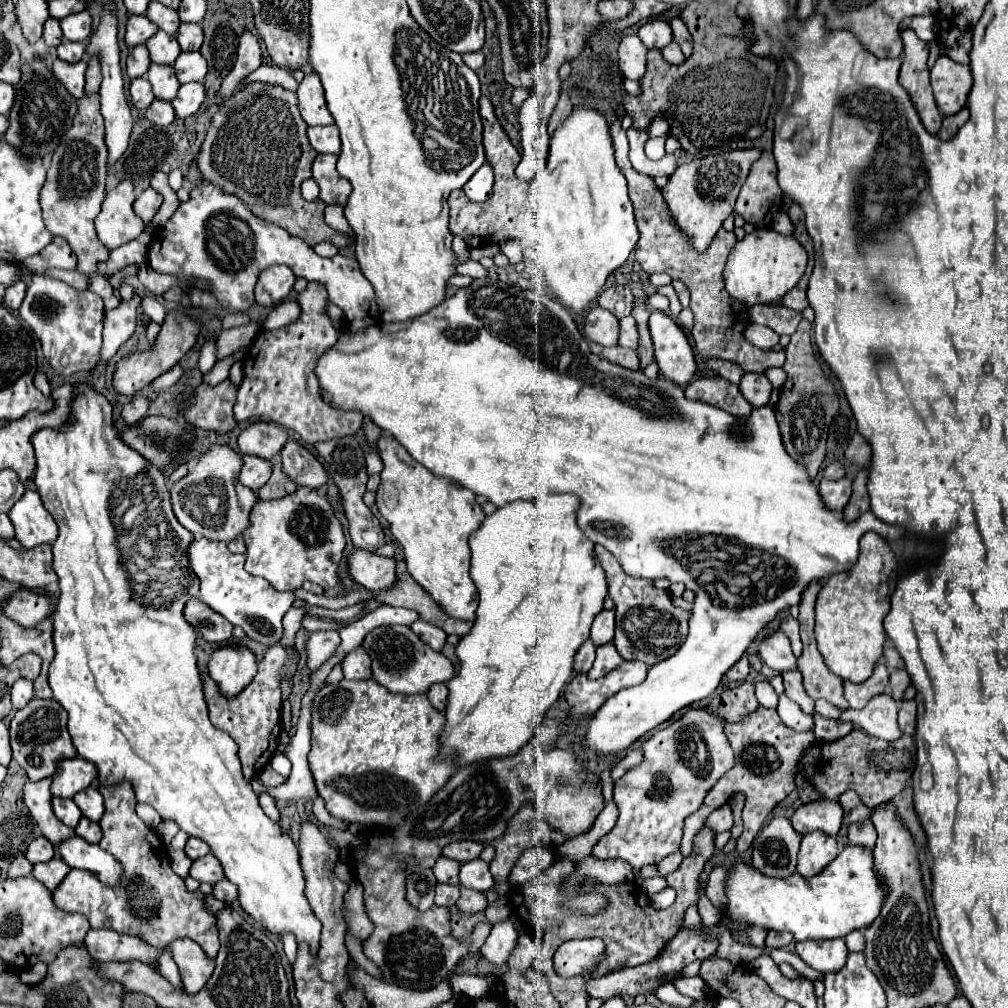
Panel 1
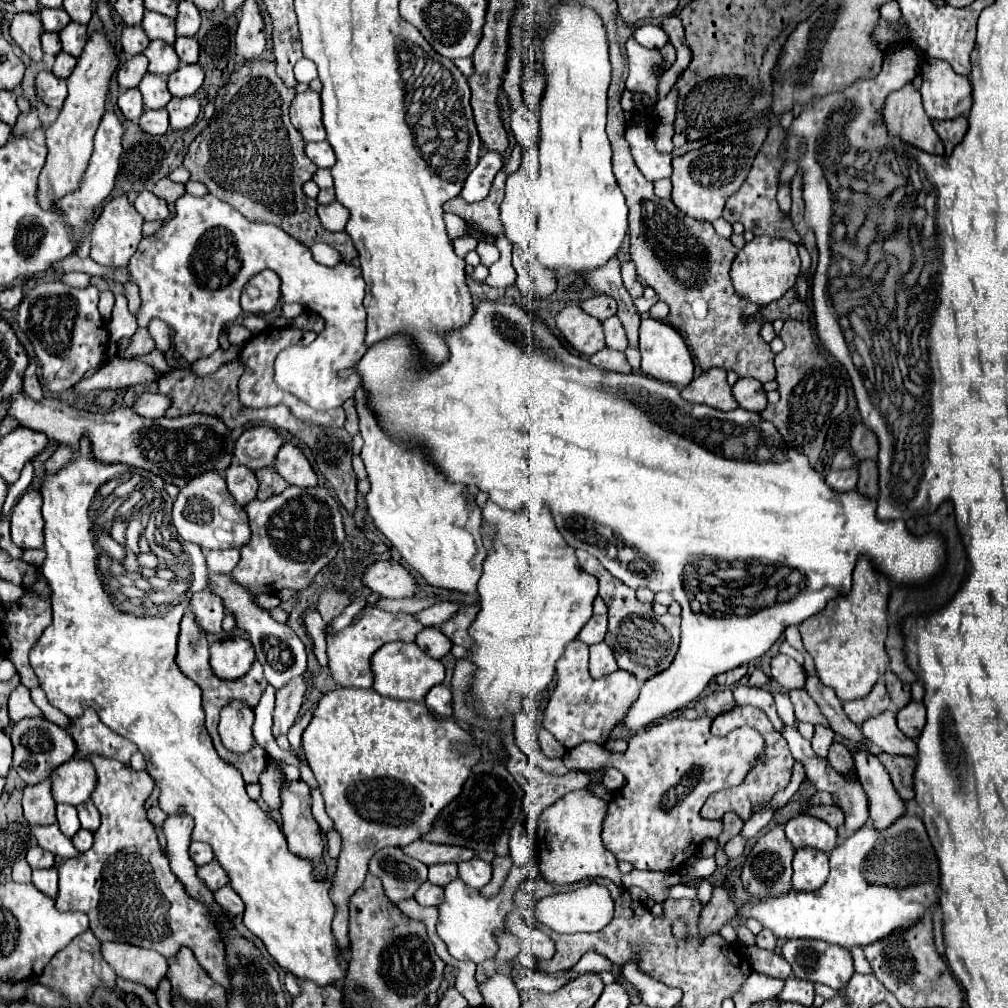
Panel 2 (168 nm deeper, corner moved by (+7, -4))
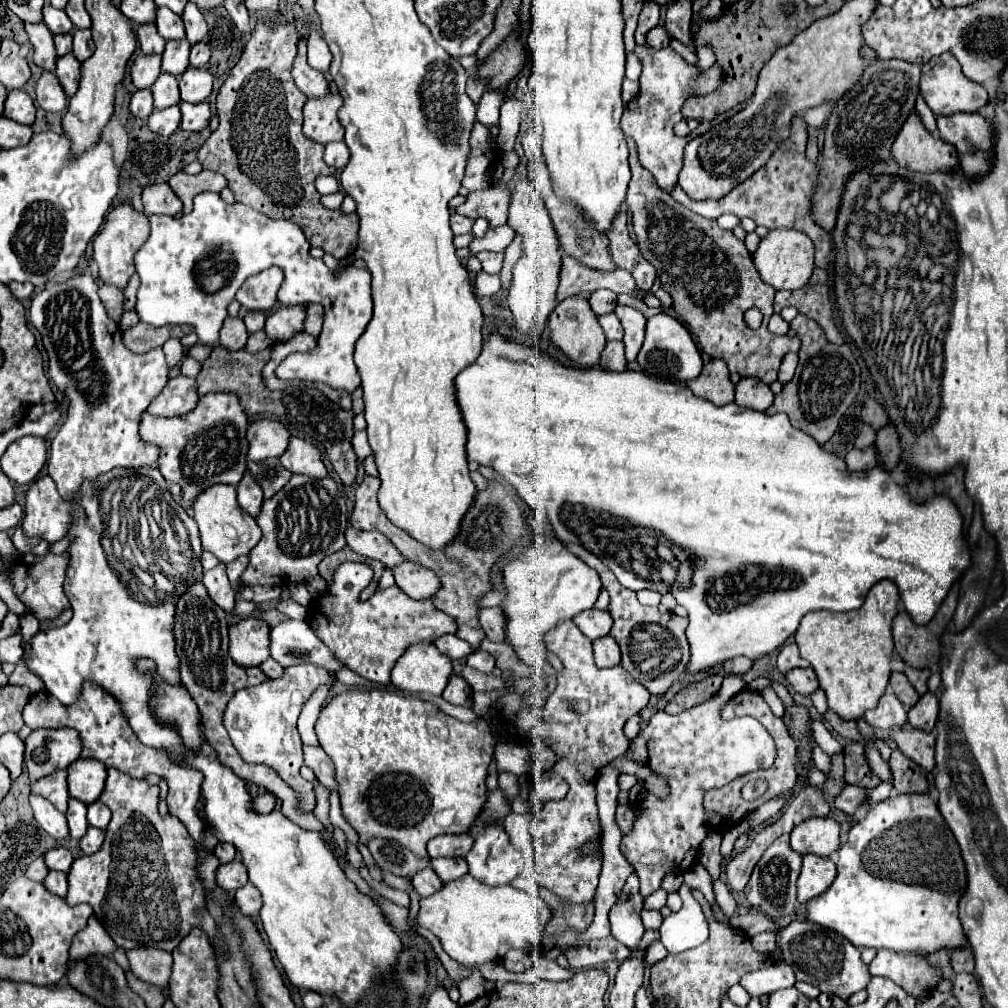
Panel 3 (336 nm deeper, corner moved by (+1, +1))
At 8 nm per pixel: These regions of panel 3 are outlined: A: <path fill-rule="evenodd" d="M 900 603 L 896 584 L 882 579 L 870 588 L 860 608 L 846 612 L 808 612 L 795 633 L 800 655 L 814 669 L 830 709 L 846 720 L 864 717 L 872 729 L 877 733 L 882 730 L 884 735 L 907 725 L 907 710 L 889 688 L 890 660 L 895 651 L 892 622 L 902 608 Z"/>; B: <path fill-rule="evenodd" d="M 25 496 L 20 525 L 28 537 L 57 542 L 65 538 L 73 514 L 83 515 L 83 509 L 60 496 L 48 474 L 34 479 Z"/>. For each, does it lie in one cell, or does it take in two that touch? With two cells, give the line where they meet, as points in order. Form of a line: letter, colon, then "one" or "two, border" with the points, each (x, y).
A: two, border (888, 687), (881, 694), (875, 706), (863, 712), (863, 716)
B: one

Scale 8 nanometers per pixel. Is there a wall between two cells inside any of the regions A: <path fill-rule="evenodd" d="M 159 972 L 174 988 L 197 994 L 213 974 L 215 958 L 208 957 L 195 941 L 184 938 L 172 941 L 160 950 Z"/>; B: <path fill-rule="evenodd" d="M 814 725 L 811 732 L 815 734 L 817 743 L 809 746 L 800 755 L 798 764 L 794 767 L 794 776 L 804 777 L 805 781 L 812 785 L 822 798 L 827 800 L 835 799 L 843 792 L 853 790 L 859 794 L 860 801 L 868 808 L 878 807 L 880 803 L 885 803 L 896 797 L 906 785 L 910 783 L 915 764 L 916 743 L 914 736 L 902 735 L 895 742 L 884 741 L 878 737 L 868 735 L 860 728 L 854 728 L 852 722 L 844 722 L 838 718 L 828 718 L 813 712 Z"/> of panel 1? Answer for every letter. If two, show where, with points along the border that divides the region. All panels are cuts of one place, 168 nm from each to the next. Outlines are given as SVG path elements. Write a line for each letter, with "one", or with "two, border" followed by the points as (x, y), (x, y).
A: two, border (167, 948), (171, 958), (177, 965), (184, 989)
B: two, border (853, 727), (846, 734), (835, 740), (817, 742)

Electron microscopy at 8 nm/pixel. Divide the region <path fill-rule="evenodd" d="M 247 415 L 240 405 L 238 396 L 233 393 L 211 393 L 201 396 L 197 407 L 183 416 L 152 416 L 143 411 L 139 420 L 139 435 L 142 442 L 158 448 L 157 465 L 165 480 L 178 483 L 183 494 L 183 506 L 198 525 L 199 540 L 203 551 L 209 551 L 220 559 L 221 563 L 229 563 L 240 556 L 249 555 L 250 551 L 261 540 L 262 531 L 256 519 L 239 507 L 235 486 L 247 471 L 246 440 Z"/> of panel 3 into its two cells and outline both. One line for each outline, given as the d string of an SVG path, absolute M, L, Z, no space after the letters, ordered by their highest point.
M211 393L201 396L197 407L183 416L152 416L143 411L139 420L142 442L158 448L157 465L165 480L178 483L183 494L183 506L191 513L191 505L198 493L213 484L237 486L247 471L246 440L247 415L233 393Z
M213 484L194 498L191 505L191 516L198 525L199 540L203 551L209 551L229 563L240 556L249 555L250 551L261 540L262 531L256 519L239 507L235 486L230 484Z

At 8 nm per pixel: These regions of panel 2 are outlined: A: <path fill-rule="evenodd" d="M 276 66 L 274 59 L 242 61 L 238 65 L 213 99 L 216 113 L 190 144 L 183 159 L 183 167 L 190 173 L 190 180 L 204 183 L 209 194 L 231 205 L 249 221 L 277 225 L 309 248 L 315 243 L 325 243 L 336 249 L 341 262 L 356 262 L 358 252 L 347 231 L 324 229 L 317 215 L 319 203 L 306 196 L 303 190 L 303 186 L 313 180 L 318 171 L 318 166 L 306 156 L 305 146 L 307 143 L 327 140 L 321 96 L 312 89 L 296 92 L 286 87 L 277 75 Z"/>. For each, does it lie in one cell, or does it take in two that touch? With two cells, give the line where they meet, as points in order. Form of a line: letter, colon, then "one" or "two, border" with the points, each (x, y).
A: two, border (296, 92), (289, 104), (288, 114), (291, 124), (306, 143)

